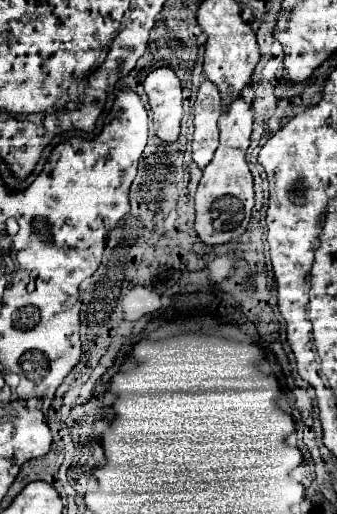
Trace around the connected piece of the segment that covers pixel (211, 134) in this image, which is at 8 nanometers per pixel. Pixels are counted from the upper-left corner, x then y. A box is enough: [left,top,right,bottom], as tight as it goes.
[191,80,221,170]

